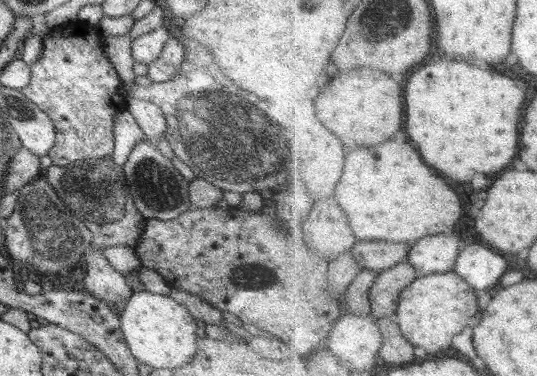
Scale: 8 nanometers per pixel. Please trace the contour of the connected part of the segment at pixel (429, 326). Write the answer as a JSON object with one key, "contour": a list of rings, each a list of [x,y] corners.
{"contour":[[[457,271],[421,275],[404,291],[396,318],[401,323],[403,335],[427,352],[451,350],[456,336],[463,334],[471,318],[479,312],[477,290]]]}

